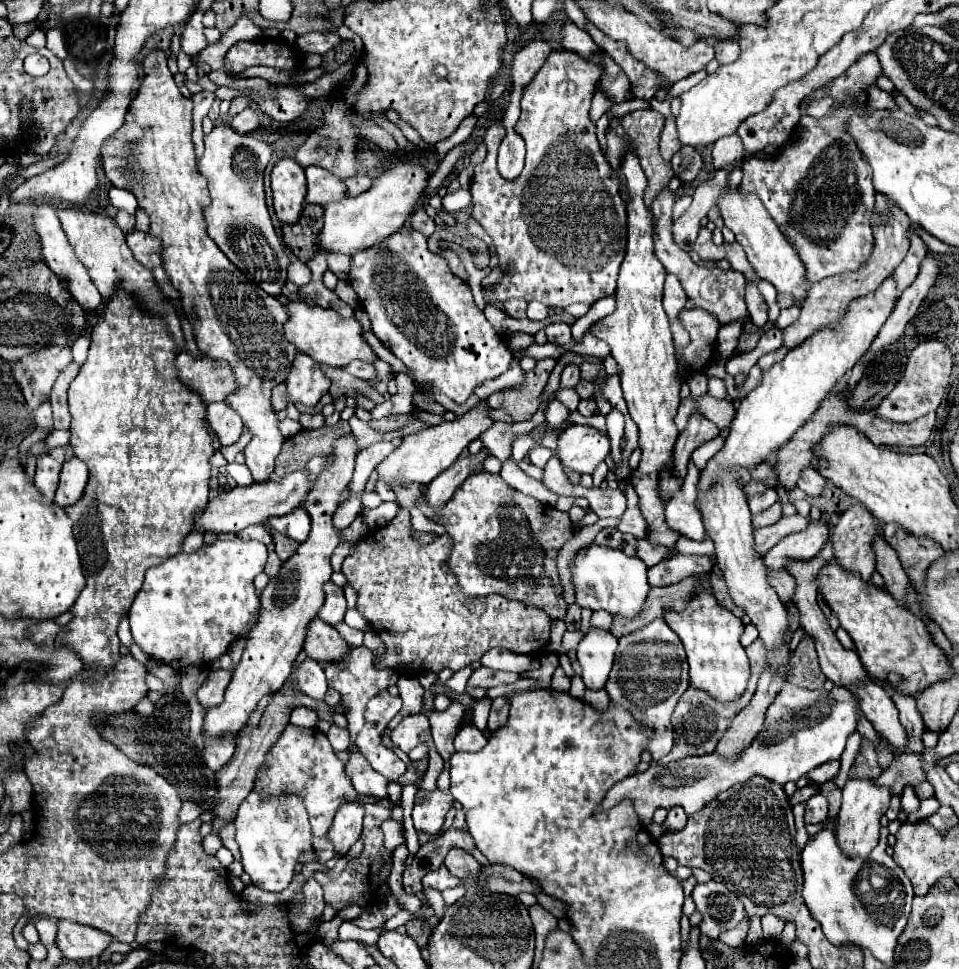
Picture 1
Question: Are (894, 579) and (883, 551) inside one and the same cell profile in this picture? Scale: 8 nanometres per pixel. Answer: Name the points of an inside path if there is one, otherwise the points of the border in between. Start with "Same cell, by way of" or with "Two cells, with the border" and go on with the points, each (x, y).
Same cell, by way of (892, 565)

